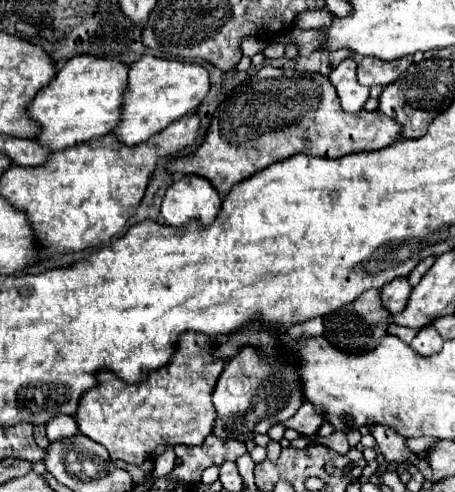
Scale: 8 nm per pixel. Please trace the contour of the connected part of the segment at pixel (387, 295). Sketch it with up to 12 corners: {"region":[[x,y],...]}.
{"region":[[396,278],[380,290],[392,316],[406,308],[412,286]]}

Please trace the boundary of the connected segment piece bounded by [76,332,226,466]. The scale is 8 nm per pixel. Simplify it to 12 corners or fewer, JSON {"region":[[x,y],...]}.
{"region":[[180,336],[140,384],[98,374],[76,424],[112,460],[200,446],[226,360]]}

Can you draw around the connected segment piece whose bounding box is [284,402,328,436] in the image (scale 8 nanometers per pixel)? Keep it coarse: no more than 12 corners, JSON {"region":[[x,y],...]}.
{"region":[[304,402],[286,428],[294,428],[300,434],[312,436],[328,420]]}

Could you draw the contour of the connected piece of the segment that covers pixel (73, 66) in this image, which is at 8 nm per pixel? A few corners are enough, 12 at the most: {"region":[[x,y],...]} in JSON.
{"region":[[74,56],[28,102],[52,152],[106,136],[128,66]]}

